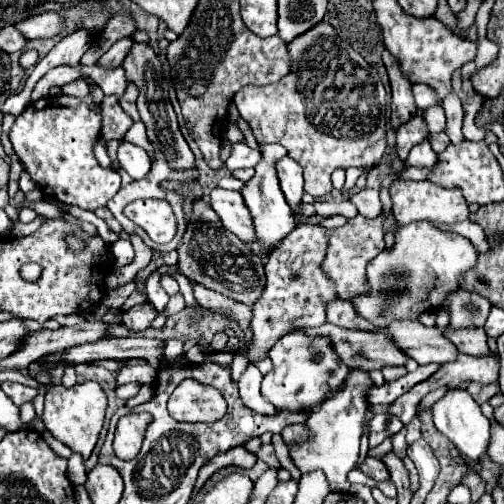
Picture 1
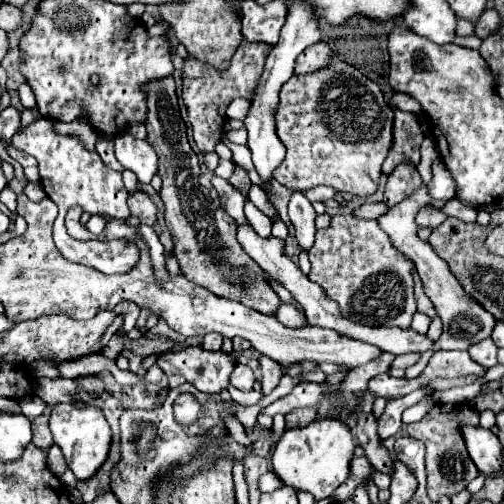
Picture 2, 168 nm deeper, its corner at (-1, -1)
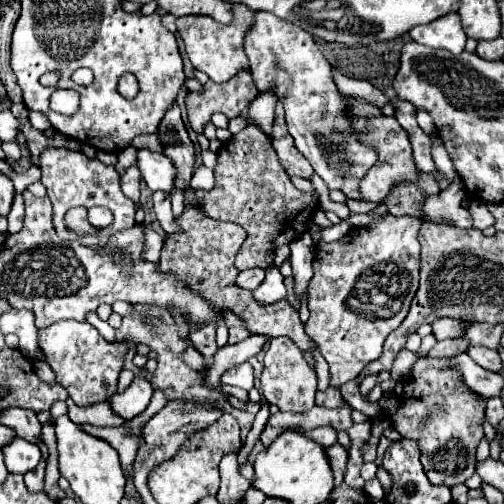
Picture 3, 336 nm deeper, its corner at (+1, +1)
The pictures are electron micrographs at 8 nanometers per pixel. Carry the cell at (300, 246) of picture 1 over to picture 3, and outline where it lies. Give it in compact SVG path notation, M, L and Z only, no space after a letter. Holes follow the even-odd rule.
M277 336L269 340L261 374L261 394L269 404L275 404L281 412L307 412L315 406L317 376L305 362L301 350L289 336Z

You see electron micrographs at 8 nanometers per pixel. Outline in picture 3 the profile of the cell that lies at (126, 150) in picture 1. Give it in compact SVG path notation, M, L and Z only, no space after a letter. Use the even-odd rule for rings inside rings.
M141 148L137 150L137 162L139 172L143 176L143 180L147 182L147 186L155 192L155 190L173 190L173 176L175 176L175 168L173 164L167 160L167 156Z

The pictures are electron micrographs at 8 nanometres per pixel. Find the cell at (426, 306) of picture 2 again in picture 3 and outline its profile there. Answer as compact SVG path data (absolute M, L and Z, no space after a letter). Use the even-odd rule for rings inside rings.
M439 318L439 320L435 320L431 326L433 326L433 334L435 334L437 340L453 338L453 336L457 336L457 332L459 332L457 320L451 320L451 318Z

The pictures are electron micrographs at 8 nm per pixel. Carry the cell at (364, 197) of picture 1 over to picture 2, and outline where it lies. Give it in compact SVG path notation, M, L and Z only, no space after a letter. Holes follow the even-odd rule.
M426 137L421 144L420 153L421 161L417 166L417 170L423 181L421 188L417 188L417 190L415 190L409 198L405 198L401 204L393 206L385 216L377 218L377 222L379 222L379 226L381 226L383 230L387 230L391 242L395 244L395 248L401 250L407 258L411 258L411 260L417 264L415 268L417 268L419 278L421 278L421 282L423 282L423 290L425 290L425 294L429 296L429 300L435 304L435 308L437 308L437 312L439 312L439 318L443 320L443 334L441 334L441 338L435 342L435 352L437 352L437 350L467 350L471 344L481 342L483 338L489 338L489 336L491 336L491 330L493 330L493 326L495 326L495 318L493 318L491 314L487 314L487 310L483 310L483 306L479 306L475 300L471 300L471 298L463 292L461 284L459 284L457 278L451 274L447 262L441 260L441 258L433 252L433 248L431 248L427 242L423 242L423 240L417 238L417 224L415 224L415 214L417 214L417 210L419 210L421 206L425 206L425 204L433 204L435 208L439 209L448 201L446 199L435 200L435 198L431 198L427 187L427 182L430 182L432 178L431 164L433 159L439 157L436 142L432 138Z

